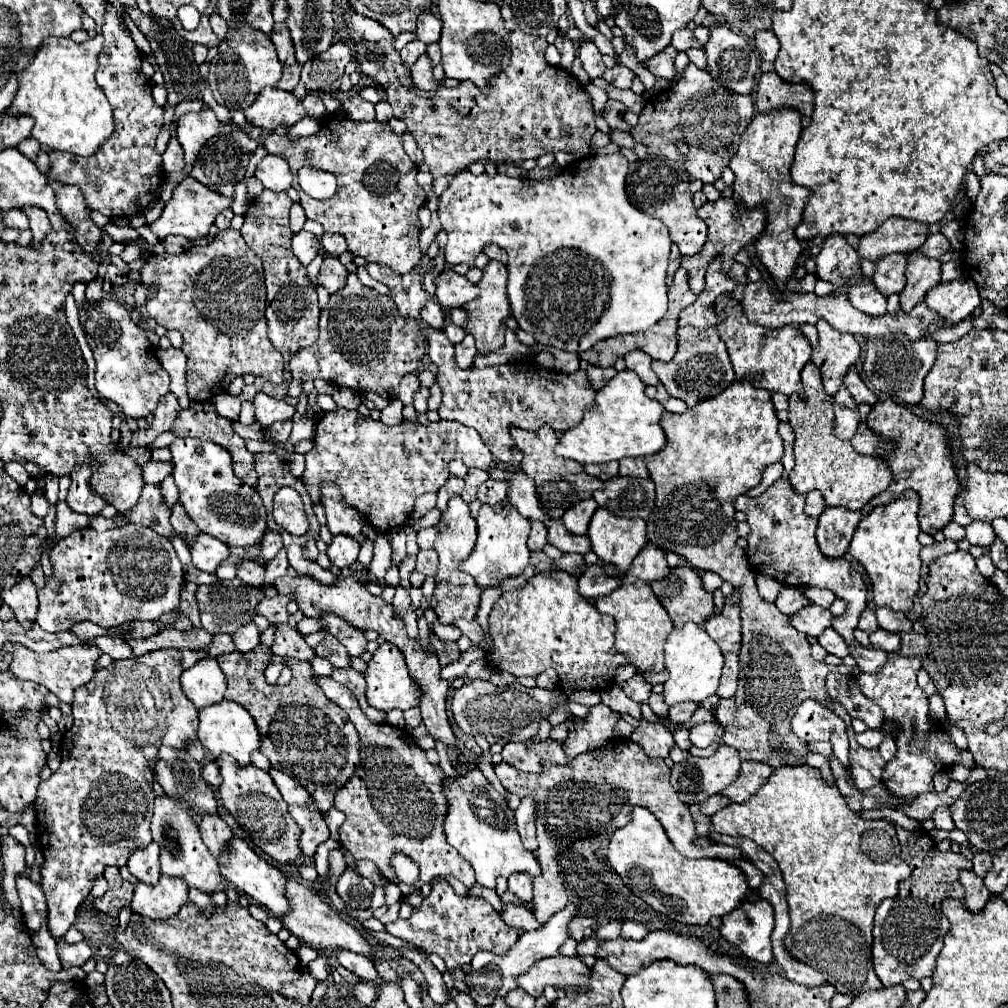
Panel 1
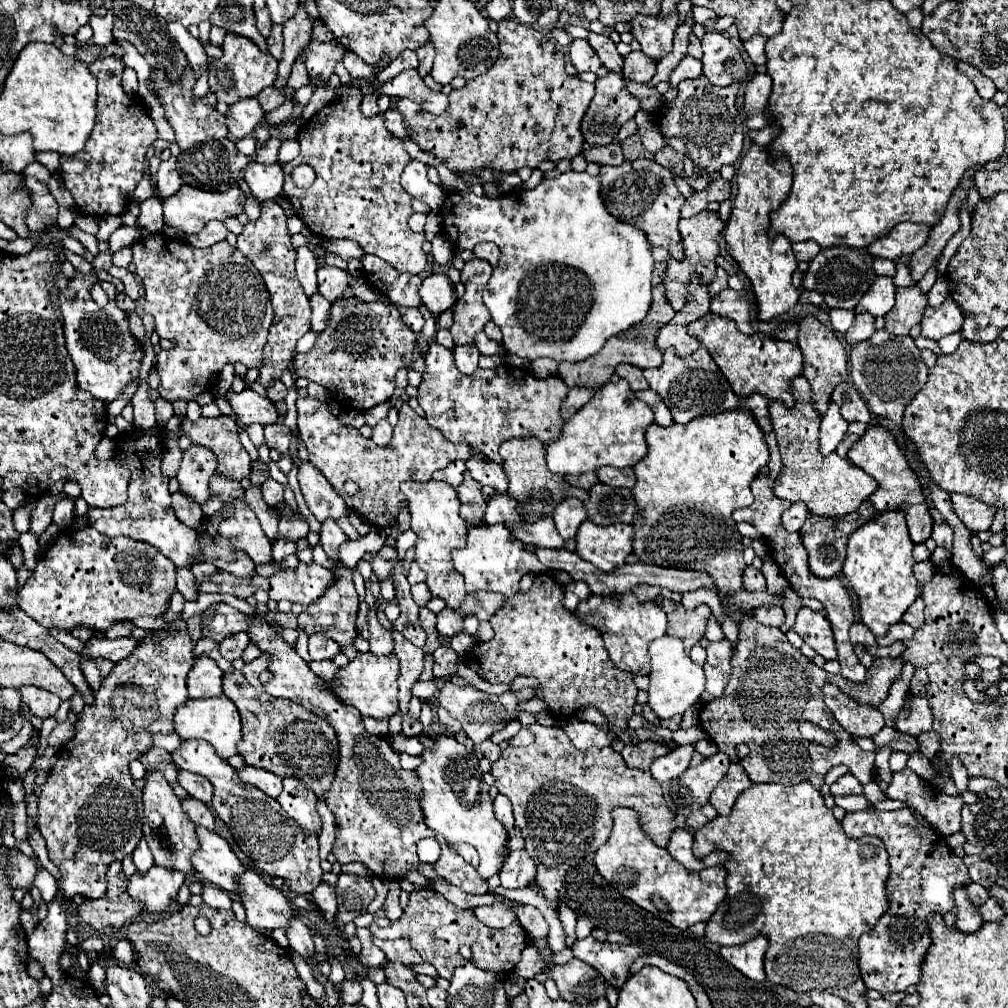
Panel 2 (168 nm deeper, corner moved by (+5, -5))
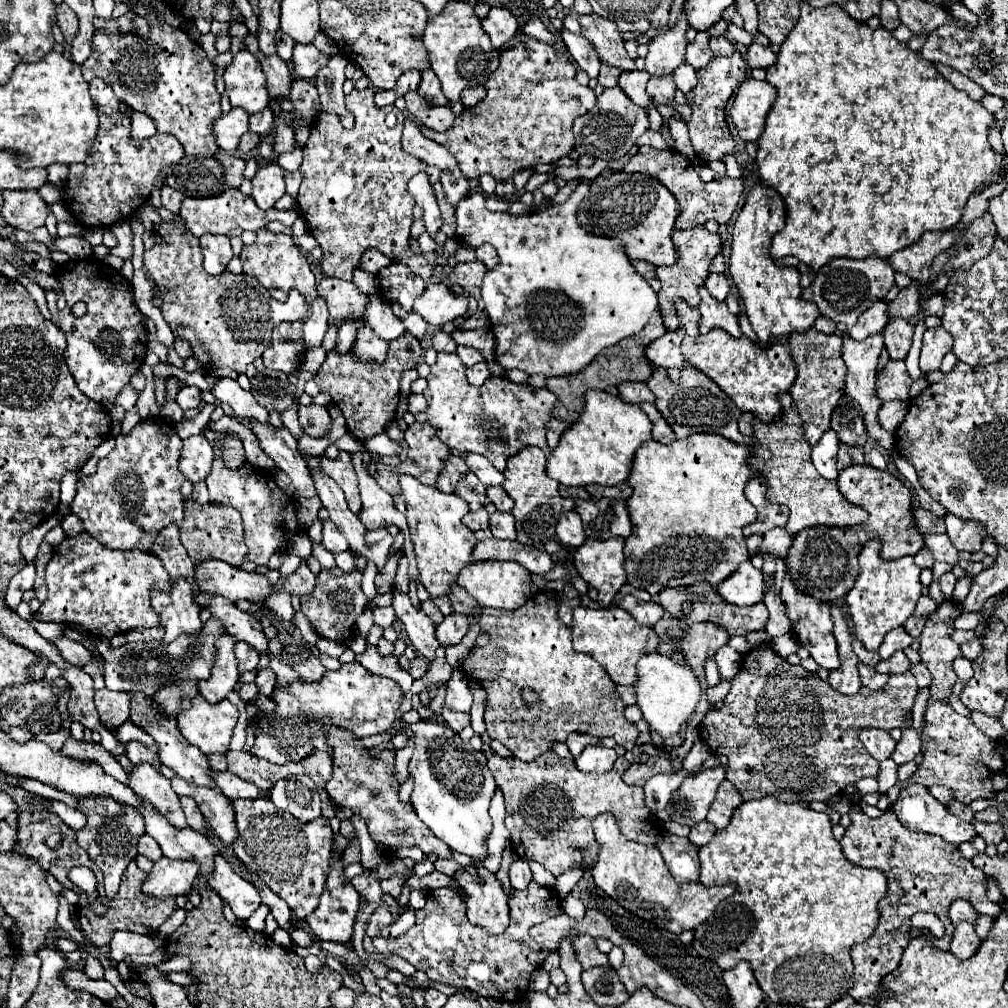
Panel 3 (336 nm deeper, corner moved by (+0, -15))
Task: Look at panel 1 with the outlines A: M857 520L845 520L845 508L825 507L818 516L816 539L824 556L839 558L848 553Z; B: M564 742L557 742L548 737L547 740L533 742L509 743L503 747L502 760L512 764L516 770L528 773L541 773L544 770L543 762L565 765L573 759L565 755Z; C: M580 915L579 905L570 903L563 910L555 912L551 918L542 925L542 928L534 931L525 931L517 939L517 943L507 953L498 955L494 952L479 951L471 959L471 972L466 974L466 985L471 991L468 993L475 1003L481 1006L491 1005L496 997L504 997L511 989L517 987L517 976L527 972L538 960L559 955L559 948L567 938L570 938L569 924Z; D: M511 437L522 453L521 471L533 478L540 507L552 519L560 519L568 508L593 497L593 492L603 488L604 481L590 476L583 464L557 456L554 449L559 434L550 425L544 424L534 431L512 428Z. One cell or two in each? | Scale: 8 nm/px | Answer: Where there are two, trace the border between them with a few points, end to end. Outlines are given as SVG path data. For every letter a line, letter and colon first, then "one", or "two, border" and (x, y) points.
A: one
B: one
C: one
D: one

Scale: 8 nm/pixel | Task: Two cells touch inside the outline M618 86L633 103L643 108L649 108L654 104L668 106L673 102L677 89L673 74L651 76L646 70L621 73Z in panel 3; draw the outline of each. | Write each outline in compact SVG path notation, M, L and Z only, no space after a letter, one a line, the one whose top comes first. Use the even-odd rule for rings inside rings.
M646 70L625 71L619 76L618 86L625 95L628 95L629 99L633 100L633 103L643 108L649 108L653 106L652 97L646 90L650 77L651 75Z
M673 74L651 76L646 85L648 94L652 97L652 104L668 106L673 102L677 86L673 80Z

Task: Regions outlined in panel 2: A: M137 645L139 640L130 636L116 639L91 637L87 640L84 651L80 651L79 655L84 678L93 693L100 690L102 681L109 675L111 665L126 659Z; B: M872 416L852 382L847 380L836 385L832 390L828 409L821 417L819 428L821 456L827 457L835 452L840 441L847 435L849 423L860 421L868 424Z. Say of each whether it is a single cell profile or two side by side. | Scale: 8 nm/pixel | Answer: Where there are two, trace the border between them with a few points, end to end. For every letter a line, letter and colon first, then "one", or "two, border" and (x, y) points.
A: two, border (81, 658), (103, 657), (110, 665)
B: two, border (830, 402), (837, 406), (841, 416), (848, 423)

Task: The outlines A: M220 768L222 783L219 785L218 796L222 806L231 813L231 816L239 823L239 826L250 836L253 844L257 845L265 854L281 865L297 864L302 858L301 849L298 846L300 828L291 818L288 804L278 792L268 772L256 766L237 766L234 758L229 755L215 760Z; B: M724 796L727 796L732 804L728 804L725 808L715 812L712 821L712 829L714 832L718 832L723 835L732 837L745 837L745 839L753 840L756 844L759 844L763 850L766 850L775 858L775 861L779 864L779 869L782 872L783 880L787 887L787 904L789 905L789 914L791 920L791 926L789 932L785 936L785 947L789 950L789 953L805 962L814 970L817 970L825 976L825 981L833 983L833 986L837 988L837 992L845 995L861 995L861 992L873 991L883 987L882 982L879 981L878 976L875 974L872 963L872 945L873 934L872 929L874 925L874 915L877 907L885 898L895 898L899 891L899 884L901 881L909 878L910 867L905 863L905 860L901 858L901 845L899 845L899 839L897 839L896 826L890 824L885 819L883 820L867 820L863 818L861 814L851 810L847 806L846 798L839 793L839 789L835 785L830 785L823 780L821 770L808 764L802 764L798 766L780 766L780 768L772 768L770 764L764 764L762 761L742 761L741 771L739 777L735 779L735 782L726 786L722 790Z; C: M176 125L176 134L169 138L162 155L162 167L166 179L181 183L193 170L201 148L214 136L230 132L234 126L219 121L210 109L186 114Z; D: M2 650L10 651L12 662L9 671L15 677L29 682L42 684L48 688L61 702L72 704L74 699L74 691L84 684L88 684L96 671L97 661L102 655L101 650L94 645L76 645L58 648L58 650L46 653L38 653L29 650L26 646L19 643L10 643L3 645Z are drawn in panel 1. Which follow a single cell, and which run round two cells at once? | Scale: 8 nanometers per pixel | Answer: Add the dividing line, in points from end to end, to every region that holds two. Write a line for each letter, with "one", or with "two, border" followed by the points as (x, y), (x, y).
A: one
B: two, border (774, 769), (768, 778), (745, 801), (732, 803)
C: two, border (176, 134), (178, 143), (183, 150), (184, 164), (182, 172), (185, 175)
D: one

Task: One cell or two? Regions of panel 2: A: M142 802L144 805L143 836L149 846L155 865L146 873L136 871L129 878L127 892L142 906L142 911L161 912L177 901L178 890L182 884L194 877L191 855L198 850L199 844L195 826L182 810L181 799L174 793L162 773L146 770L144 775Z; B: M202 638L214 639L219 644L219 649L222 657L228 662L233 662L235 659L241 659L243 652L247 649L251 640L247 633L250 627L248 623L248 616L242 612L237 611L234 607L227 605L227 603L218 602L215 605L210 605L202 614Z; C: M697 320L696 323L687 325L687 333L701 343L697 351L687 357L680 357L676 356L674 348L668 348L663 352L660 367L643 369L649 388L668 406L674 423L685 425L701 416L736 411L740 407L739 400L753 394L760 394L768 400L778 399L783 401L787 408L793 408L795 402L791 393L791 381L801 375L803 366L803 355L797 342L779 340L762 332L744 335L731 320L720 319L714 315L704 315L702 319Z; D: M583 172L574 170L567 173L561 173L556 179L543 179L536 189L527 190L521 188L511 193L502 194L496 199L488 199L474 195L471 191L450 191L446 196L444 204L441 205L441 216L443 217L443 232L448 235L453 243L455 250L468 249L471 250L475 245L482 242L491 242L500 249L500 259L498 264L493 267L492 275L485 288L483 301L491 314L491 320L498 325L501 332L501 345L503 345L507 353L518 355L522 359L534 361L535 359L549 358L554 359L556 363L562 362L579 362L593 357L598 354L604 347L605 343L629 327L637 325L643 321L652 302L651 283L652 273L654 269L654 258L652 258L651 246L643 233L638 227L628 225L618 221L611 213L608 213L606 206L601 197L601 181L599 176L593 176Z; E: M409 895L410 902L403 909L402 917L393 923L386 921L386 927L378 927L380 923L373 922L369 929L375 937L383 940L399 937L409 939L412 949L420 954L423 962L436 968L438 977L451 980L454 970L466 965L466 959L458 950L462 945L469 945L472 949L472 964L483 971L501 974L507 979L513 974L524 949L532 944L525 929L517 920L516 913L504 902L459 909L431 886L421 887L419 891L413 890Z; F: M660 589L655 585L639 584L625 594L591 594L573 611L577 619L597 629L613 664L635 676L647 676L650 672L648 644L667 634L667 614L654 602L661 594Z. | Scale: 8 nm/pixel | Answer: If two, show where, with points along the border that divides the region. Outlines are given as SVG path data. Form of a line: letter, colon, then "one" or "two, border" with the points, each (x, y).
A: two, border (155, 865), (159, 864), (168, 868), (175, 868), (182, 871), (188, 879)
B: two, border (246, 632), (235, 632), (226, 636), (218, 643)
C: two, border (701, 346), (713, 359), (717, 368), (727, 380), (731, 390), (740, 398)
D: one
E: two, border (472, 909), (472, 913), (483, 924), (492, 928), (504, 927), (516, 920)
F: two, border (631, 591), (641, 603), (653, 602)

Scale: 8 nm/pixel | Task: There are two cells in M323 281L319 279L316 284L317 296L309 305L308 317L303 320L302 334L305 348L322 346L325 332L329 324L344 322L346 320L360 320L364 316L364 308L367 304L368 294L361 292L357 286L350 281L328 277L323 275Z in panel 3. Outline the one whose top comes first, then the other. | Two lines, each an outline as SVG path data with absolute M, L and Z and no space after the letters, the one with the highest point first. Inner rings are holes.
M323 275L316 284L318 295L325 298L329 313L329 324L346 320L360 320L364 316L368 294L361 292L350 281Z
M318 295L309 305L308 317L303 320L302 334L305 348L322 346L325 332L329 327L329 313L325 298Z

